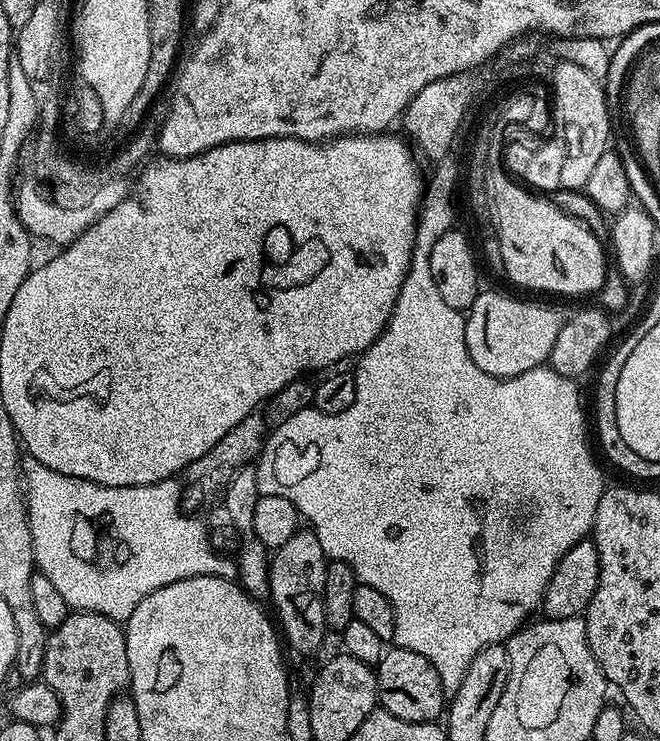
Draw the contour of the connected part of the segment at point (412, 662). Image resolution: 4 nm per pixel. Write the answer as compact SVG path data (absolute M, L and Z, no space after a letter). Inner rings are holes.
M389 647L379 664L375 665L374 671L379 707L394 714L394 718L415 724L430 724L445 715L446 697L438 678L438 670L434 670L434 666L430 666L422 654L414 654L414 650L405 648Z

